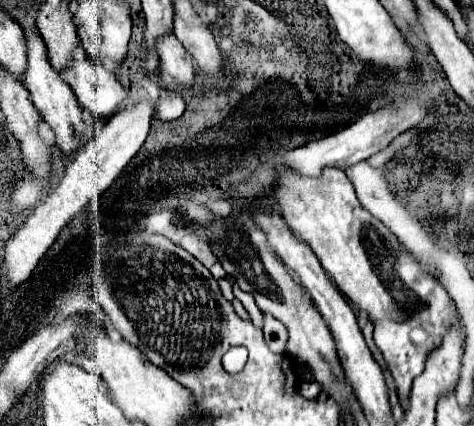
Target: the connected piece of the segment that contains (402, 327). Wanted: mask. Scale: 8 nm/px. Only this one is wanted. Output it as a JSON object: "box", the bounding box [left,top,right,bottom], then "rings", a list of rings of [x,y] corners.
{"box":[273,167,457,409],"rings":[[[279,167],[273,199],[279,203],[287,225],[301,241],[309,243],[337,287],[357,309],[365,309],[369,315],[375,325],[375,345],[393,373],[405,409],[411,383],[423,371],[427,353],[441,343],[443,333],[451,325],[457,325],[457,311],[451,297],[421,263],[399,247],[395,235],[363,209],[351,181],[341,169],[325,167],[321,175],[307,177],[291,167]]]}

